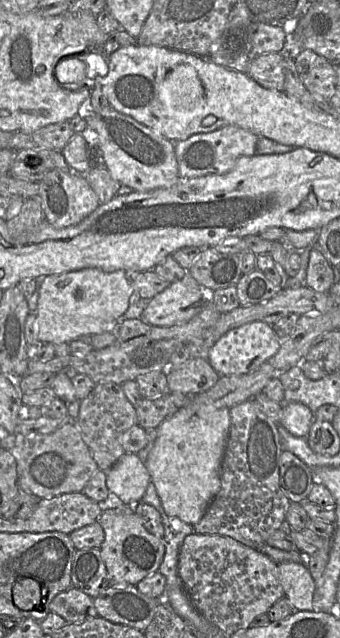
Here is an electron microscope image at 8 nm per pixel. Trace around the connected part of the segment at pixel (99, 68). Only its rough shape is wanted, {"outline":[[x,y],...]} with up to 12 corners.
{"outline":[[96,54],[60,60],[54,77],[61,85],[81,85],[104,77],[108,62]]}

